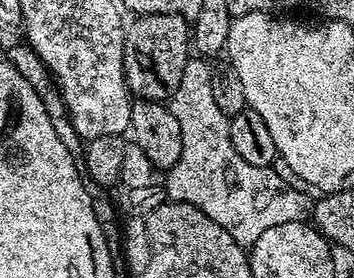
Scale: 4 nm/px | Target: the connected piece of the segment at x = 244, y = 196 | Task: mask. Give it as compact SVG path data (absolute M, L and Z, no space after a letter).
M190 59L183 71L183 79L179 79L179 87L174 91L167 102L170 111L179 119L179 128L183 131L183 155L179 155L179 163L167 170L165 178L165 191L168 200L185 201L189 205L199 207L207 219L215 219L235 243L251 247L263 231L275 227L279 223L288 221L299 221L306 216L307 201L296 189L296 184L288 185L279 174L276 168L251 167L251 163L239 159L235 155L235 147L231 147L231 135L229 134L229 118L219 111L215 104L215 98L211 96L211 65L205 59Z

